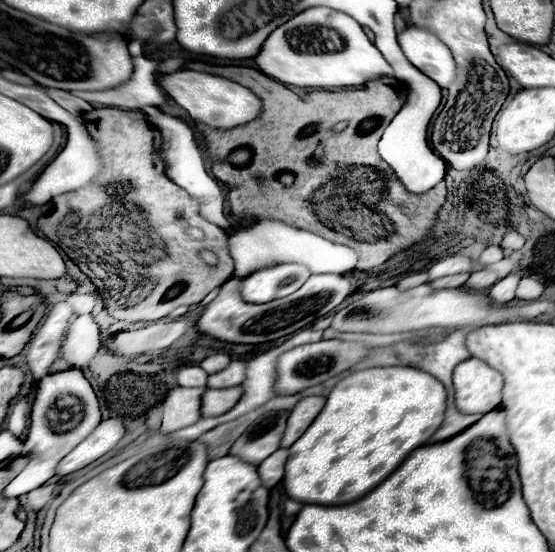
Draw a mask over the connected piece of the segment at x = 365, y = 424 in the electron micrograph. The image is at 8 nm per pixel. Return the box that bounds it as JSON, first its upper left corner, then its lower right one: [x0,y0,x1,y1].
[282,367,446,505]

